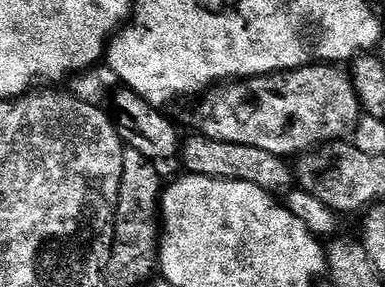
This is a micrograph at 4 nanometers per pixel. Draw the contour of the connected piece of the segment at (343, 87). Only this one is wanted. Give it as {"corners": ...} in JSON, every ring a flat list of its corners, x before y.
{"corners":[[311,64,295,70,284,70,280,74,231,80,205,91,200,101,202,103,194,114,197,133,212,140,224,140,228,144,248,144,248,148,260,148,287,160,353,135,358,127,358,119,363,117,362,106,350,82,349,73,334,64]]}

